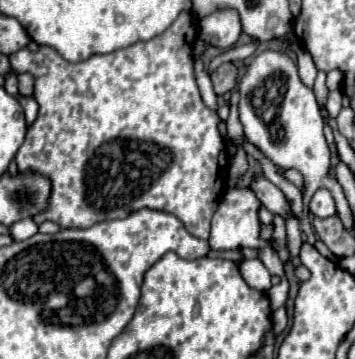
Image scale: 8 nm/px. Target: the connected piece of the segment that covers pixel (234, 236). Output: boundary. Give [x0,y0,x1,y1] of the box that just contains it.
[208,186,289,312]

